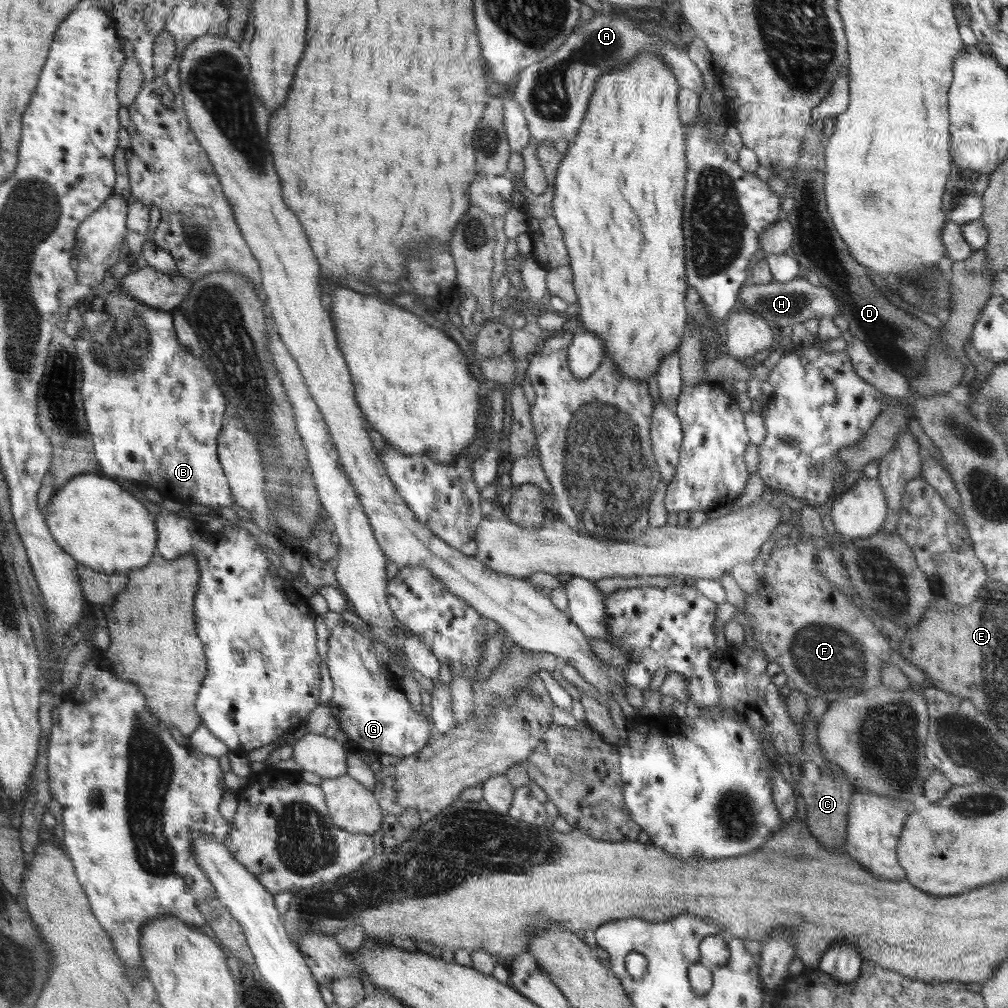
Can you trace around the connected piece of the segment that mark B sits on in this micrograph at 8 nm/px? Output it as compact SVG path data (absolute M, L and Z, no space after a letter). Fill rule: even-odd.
M118 286L112 293L105 292L100 300L88 300L82 309L84 327L80 330L80 335L76 338L76 352L80 356L80 362L83 365L83 407L86 409L87 424L90 426L92 436L94 436L94 447L96 458L99 465L106 472L105 476L114 478L124 478L128 482L138 480L136 484L148 484L150 488L158 490L166 500L173 500L186 504L186 510L192 504L198 506L208 506L210 509L219 509L225 513L231 514L231 507L235 505L234 493L231 491L227 475L223 471L223 465L219 460L218 438L224 424L224 397L220 387L216 388L214 378L210 374L210 369L204 361L195 360L184 348L180 340L176 340L177 331L175 328L175 319L172 312L162 311L148 307L148 304L142 304L136 301L134 297L128 297L128 293ZM85 307L90 310L98 310L102 316L92 316L88 320L88 314L85 313Z

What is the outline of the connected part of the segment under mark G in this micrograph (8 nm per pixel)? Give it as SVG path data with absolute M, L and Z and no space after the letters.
M340 622L330 631L328 639L328 668L333 682L330 699L332 716L338 722L346 739L354 740L362 750L399 756L415 755L427 746L429 736L434 735L434 724L421 712L410 708L404 692L396 688L388 670L378 662L376 648L370 638Z

